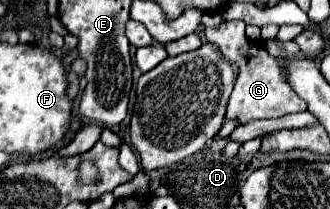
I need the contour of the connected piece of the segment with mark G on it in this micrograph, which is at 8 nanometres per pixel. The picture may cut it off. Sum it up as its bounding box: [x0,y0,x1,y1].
[205,21,307,123]

